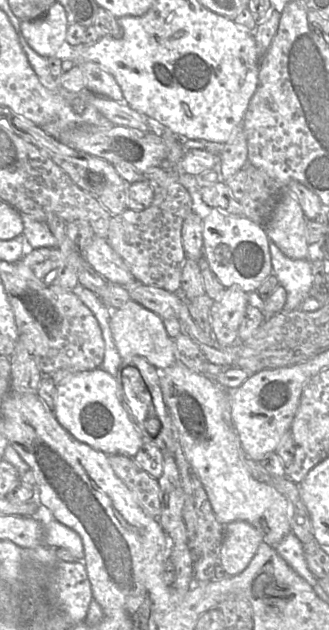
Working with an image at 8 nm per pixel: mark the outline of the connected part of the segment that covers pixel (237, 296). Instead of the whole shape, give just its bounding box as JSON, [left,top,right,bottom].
[209,286,247,346]

